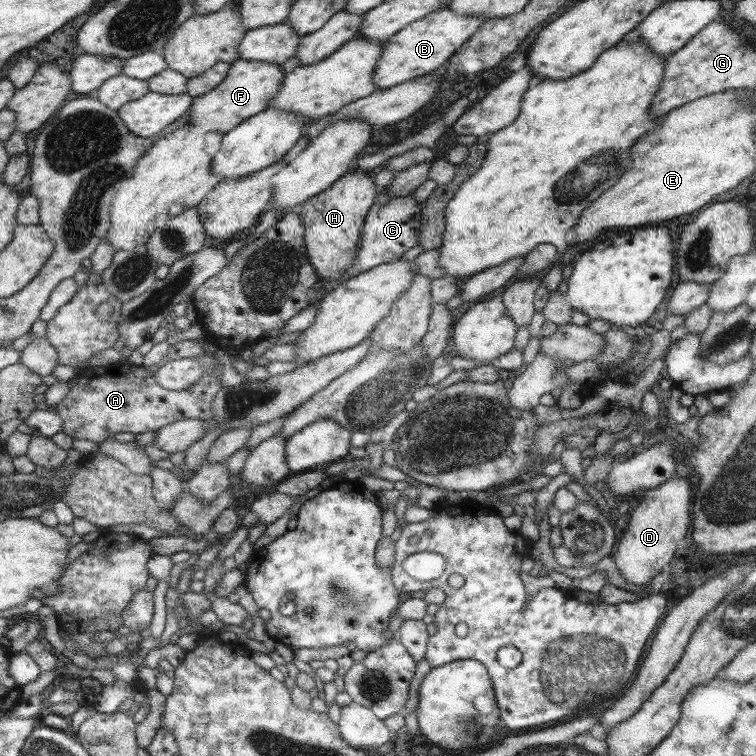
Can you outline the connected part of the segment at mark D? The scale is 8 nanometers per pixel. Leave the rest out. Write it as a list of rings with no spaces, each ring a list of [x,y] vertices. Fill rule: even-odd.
[[[672,478],[665,484],[658,486],[656,489],[650,489],[642,498],[640,505],[631,512],[628,528],[624,532],[624,537],[618,542],[618,549],[614,555],[610,555],[621,575],[626,582],[642,586],[646,584],[652,576],[660,574],[660,570],[672,560],[678,542],[686,536],[690,528],[690,504],[692,504],[692,494],[690,494],[690,482],[688,478]]]

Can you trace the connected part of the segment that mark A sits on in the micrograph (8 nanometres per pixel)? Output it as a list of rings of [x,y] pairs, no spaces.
[[[192,339],[192,340],[182,340],[177,341],[176,344],[172,345],[168,353],[166,354],[166,357],[162,360],[162,364],[165,365],[167,362],[178,360],[181,358],[188,358],[188,359],[194,359],[198,360],[200,362],[200,366],[204,368],[203,372],[204,375],[194,383],[190,388],[184,389],[181,391],[173,391],[172,389],[163,389],[163,390],[150,390],[150,382],[152,382],[152,376],[155,376],[154,371],[158,370],[158,368],[161,366],[160,363],[157,365],[153,365],[151,367],[146,367],[143,364],[142,365],[135,365],[134,363],[114,363],[109,365],[102,365],[101,367],[91,367],[88,366],[86,369],[82,369],[80,371],[76,371],[75,375],[71,380],[74,380],[74,383],[72,384],[72,387],[70,388],[70,391],[66,394],[66,397],[56,405],[55,411],[58,413],[58,416],[62,418],[63,420],[63,427],[62,427],[62,433],[67,434],[70,436],[70,438],[73,439],[86,439],[86,440],[92,440],[92,442],[96,442],[97,444],[102,443],[102,441],[105,441],[106,439],[112,439],[114,438],[115,434],[118,434],[118,432],[132,432],[132,434],[140,434],[141,432],[157,432],[162,427],[166,427],[169,424],[175,423],[176,421],[180,420],[188,420],[188,419],[196,419],[196,420],[202,420],[207,421],[208,419],[212,419],[214,417],[214,410],[212,410],[212,407],[215,406],[216,402],[216,395],[219,394],[219,391],[222,391],[224,388],[224,376],[220,376],[220,356],[208,356],[204,349],[202,349],[202,346],[198,343],[198,339]]]

